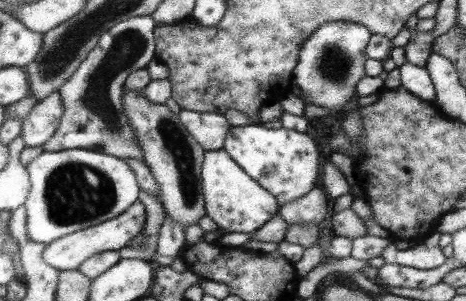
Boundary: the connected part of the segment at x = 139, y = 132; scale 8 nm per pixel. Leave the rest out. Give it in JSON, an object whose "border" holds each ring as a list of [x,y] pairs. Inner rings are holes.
{"border":[[[122,91],[123,116],[127,116],[130,128],[142,151],[142,161],[149,168],[153,182],[159,188],[158,197],[164,213],[181,227],[196,223],[206,215],[202,194],[202,161],[205,149],[186,130],[182,121],[163,105],[149,103],[143,91]]]}

